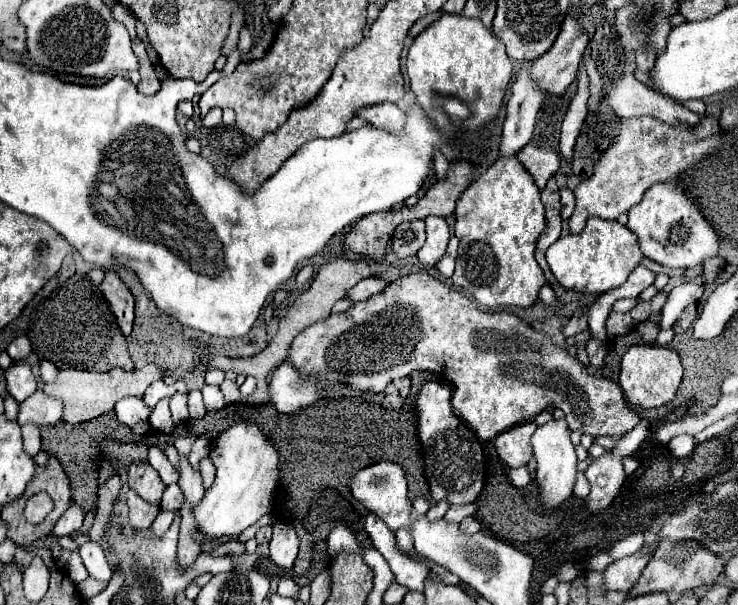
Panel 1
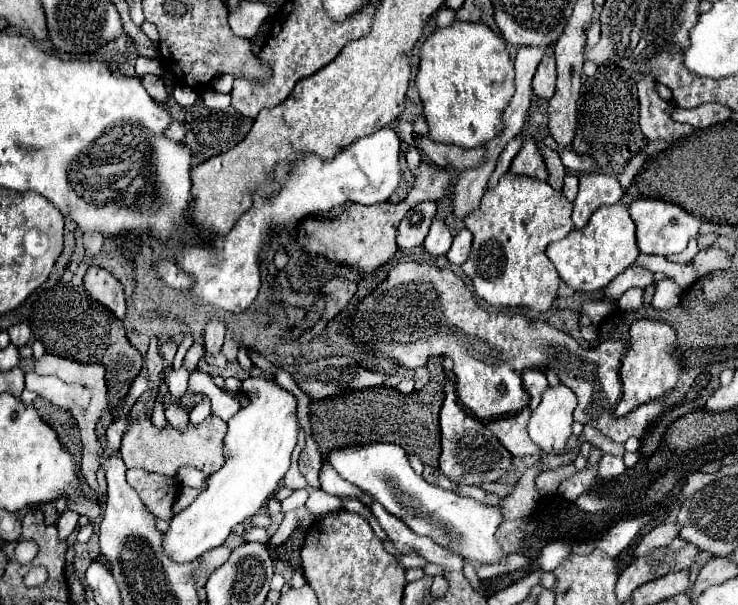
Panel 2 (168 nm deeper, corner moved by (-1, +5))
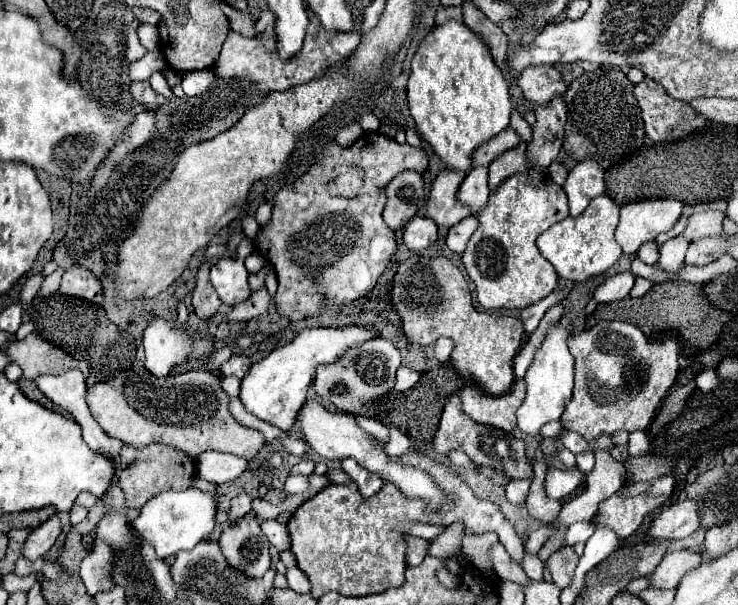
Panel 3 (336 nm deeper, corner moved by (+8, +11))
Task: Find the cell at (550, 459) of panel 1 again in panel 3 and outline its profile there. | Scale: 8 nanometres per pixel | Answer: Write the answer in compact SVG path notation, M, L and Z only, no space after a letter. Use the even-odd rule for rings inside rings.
M565 313L555 325L549 327L545 339L541 341L539 349L533 355L533 363L529 365L529 369L523 377L527 383L527 397L517 411L517 423L525 433L535 435L535 433L539 433L543 423L559 419L565 405L571 399L575 361L573 361L573 355L567 347L567 339L569 339L573 323L575 323L575 313Z

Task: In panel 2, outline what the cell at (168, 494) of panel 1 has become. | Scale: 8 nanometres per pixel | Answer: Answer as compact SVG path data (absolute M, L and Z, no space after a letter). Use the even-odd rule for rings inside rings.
M248 377L242 383L244 393L250 393L250 405L242 407L230 421L228 421L228 433L224 437L224 465L220 471L208 477L206 489L194 499L194 503L178 513L174 519L170 519L170 529L164 533L164 549L174 561L194 561L196 557L204 555L206 551L220 547L230 531L242 523L248 517L254 517L264 503L274 495L278 489L280 479L286 475L290 469L290 455L296 447L296 433L298 433L298 423L296 423L296 397L284 389L280 389L272 377Z

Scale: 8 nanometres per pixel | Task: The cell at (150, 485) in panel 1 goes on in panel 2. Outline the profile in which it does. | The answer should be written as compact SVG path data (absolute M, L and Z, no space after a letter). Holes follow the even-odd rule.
M210 415L198 427L188 425L186 433L172 429L170 425L164 431L160 431L152 425L150 417L138 417L126 429L122 437L120 453L128 469L144 469L160 475L174 475L180 465L192 465L192 467L198 467L208 477L216 473L224 463L224 457L222 457L224 435L226 435L226 423L216 415Z

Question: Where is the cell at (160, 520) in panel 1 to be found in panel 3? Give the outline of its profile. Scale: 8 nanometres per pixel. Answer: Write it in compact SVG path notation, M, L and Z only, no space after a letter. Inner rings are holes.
M205 451L197 457L197 477L223 485L239 479L247 471L247 465L249 463L241 457L219 451Z

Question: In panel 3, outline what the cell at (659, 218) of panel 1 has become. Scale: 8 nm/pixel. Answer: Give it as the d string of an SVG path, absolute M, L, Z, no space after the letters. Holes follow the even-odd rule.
M647 199L627 203L621 207L615 239L623 253L633 255L643 243L669 231L681 217L681 211L683 203L679 199Z

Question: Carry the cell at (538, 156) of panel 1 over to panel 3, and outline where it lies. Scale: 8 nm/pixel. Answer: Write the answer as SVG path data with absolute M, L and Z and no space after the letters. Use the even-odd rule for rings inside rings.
M519 143L515 149L509 149L507 153L499 155L491 165L489 165L489 189L491 193L511 175L515 173L525 173L529 171L529 165L525 161L525 143Z

